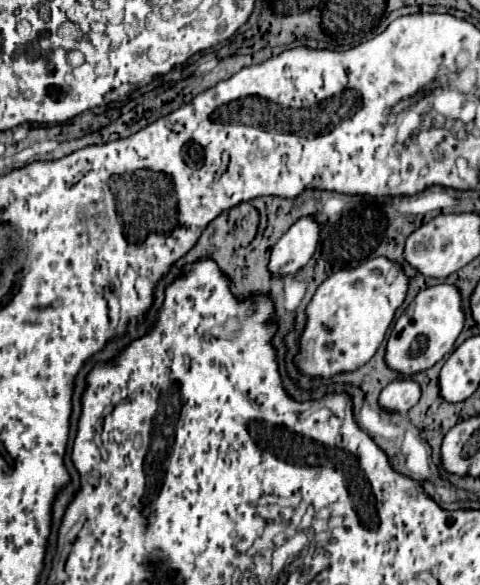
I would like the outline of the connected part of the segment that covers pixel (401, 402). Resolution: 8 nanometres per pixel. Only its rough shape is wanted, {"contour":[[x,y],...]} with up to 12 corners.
{"contour":[[396,379],[378,397],[386,413],[406,415],[420,399],[420,385]]}

